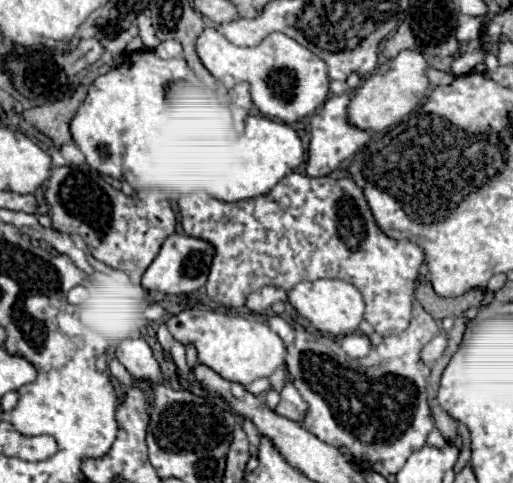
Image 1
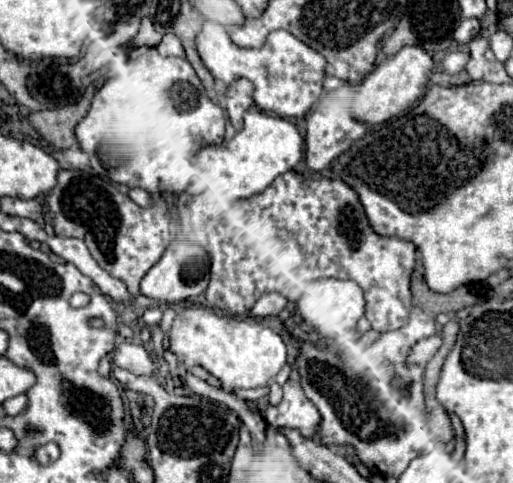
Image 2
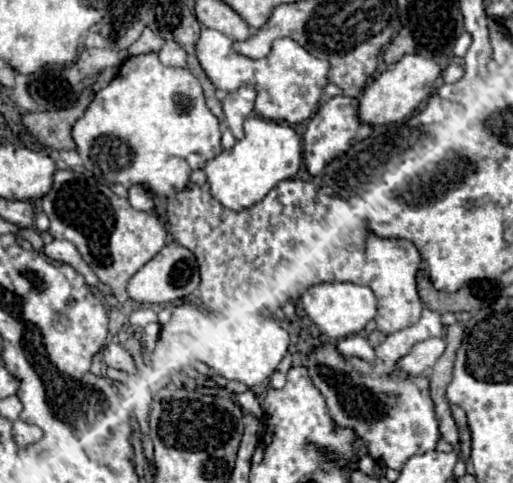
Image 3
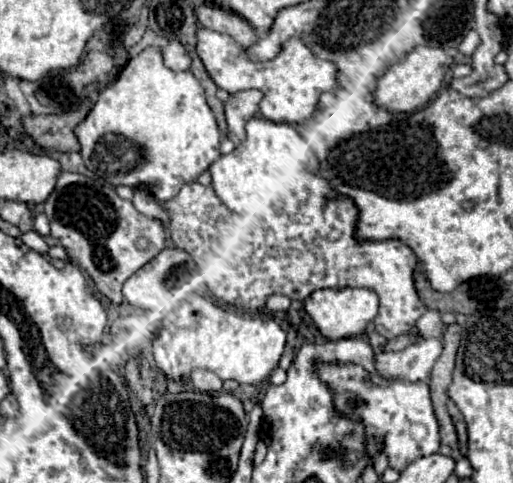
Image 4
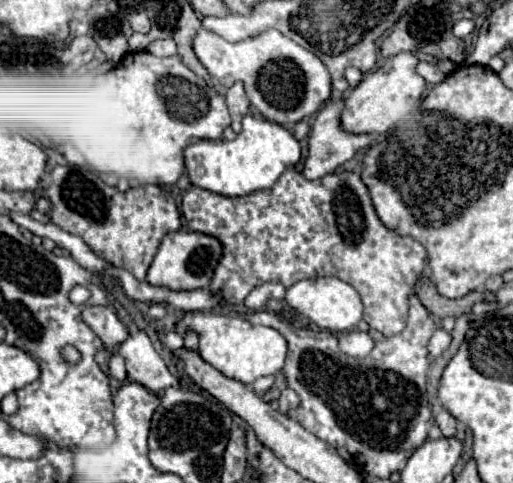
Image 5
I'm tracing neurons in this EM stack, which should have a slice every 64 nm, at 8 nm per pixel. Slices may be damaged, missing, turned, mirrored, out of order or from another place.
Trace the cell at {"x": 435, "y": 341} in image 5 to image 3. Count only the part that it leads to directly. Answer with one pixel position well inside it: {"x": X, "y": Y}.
{"x": 419, "y": 361}

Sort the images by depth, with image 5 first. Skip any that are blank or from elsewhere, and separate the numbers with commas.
5, 1, 2, 3, 4

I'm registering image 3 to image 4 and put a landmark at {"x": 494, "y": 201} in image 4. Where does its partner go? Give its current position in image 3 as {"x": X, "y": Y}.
{"x": 494, "y": 202}

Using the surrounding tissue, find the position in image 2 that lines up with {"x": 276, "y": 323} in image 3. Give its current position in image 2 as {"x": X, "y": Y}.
{"x": 275, "y": 331}

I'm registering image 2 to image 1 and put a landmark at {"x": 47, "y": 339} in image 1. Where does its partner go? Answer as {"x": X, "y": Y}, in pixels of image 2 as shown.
{"x": 50, "y": 343}

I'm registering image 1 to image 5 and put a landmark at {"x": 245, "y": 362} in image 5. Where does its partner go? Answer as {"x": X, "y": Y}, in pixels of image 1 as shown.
{"x": 245, "y": 362}

